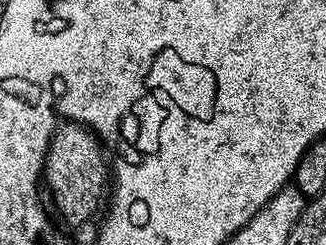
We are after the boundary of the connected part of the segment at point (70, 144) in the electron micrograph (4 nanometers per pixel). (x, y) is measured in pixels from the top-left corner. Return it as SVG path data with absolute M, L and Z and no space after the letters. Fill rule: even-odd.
M73 123L59 124L54 131L54 137L46 148L46 163L44 166L44 185L50 188L50 197L58 208L58 213L70 225L82 225L94 212L104 205L104 194L108 189L108 157L104 146L85 125Z

